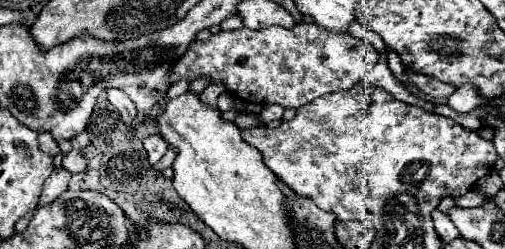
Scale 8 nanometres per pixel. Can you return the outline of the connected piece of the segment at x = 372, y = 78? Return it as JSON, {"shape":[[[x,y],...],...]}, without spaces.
{"shape":[[[380,60],[380,62],[368,72],[368,76],[364,78],[364,82],[368,82],[368,84],[374,86],[374,88],[380,88],[380,90],[390,92],[390,94],[392,94],[396,100],[400,100],[400,102],[406,102],[406,104],[412,104],[412,106],[422,108],[424,111],[436,113],[435,106],[432,102],[422,100],[422,98],[416,98],[414,94],[410,94],[410,92],[394,78],[394,74],[390,72],[386,60]]]}

